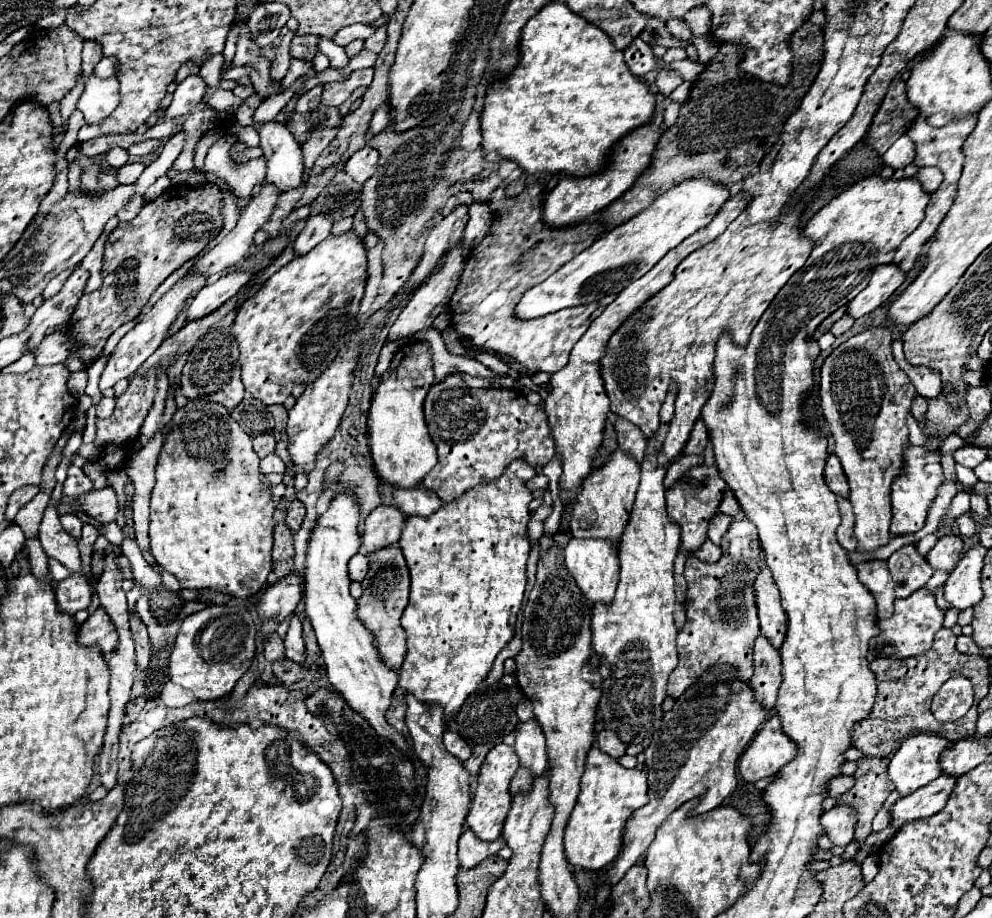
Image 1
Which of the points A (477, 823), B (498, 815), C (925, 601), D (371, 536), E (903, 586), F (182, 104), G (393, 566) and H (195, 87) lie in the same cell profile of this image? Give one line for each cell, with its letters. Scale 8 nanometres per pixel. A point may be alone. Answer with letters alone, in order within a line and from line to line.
A B
C
D
E
F H
G

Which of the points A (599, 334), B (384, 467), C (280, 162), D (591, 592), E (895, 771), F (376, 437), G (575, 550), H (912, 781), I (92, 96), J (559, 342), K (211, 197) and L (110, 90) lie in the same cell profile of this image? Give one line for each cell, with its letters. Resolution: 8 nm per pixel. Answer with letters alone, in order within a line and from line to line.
A
B F
C
D G
E H
I L
J
K

